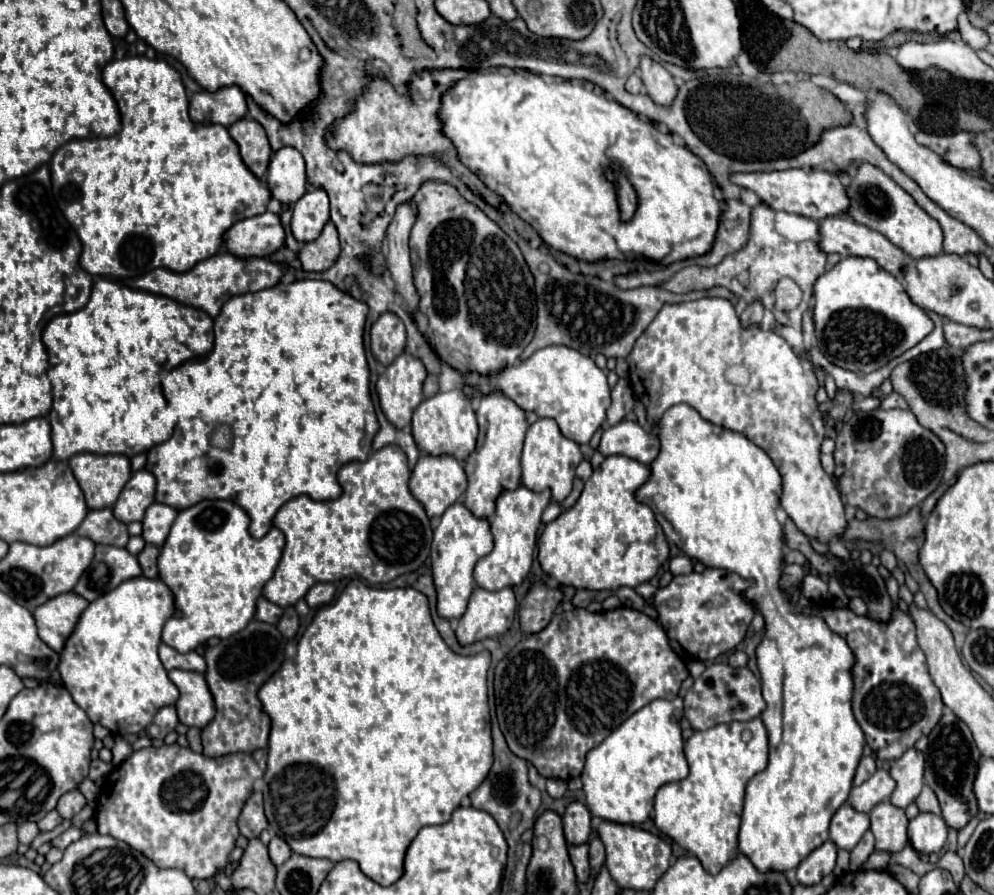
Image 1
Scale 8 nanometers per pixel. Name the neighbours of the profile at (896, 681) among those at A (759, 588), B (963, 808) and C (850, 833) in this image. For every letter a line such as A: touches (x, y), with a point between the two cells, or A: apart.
A: touches (831, 630)
B: touches (937, 722)
C: apart

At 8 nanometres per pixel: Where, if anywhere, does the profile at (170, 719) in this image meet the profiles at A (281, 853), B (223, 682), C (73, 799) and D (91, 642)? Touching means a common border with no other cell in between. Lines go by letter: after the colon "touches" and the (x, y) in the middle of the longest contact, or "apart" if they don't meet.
A: apart
B: apart
C: apart
D: touches (155, 714)

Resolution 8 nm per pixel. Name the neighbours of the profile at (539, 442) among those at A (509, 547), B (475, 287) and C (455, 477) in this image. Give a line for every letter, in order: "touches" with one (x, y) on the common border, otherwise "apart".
A: touches (538, 491)
B: apart
C: apart

